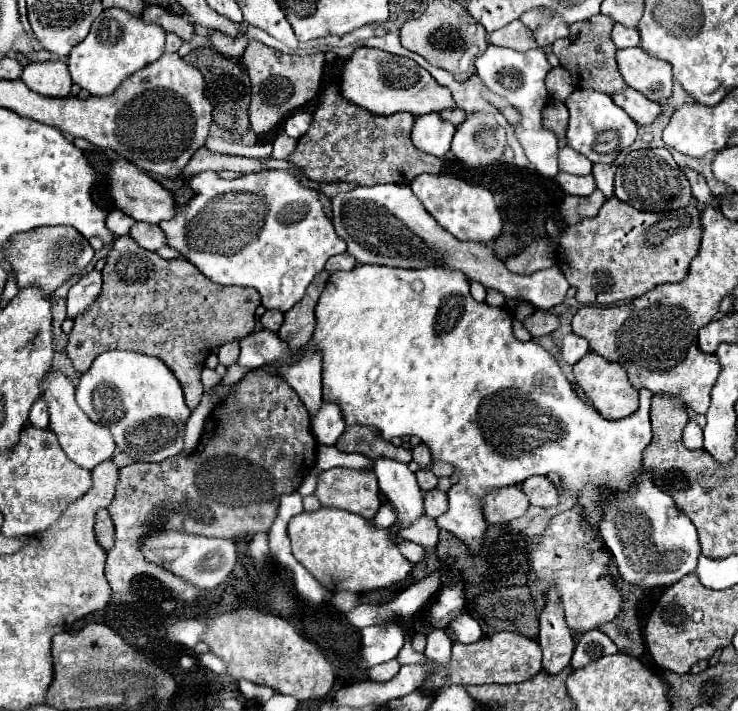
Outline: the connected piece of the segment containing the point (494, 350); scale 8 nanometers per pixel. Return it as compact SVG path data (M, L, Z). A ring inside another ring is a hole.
M357 264L353 270L349 272L335 272L329 276L323 294L317 302L315 308L315 318L317 318L317 326L315 332L309 340L309 344L301 350L303 354L311 354L309 346L319 346L319 350L323 350L323 398L331 398L331 402L339 402L341 410L337 404L329 404L323 402L319 414L313 418L311 428L313 434L317 438L319 444L335 444L337 438L343 434L345 430L345 422L347 426L353 424L361 424L361 426L369 426L381 432L383 440L393 440L393 438L403 438L403 436L419 436L423 440L423 444L431 450L435 460L441 462L449 462L453 466L459 468L459 482L455 486L451 486L449 494L449 510L437 518L437 526L441 530L451 532L453 536L457 536L463 544L467 544L471 554L477 554L483 548L485 542L485 532L487 532L487 522L483 522L483 510L479 510L479 502L483 502L483 494L487 494L487 490L493 488L501 488L501 486L511 486L511 484L521 484L523 480L527 480L529 476L541 474L561 474L561 486L565 492L577 496L577 504L583 508L583 526L589 528L591 532L595 532L593 536L601 536L599 534L599 522L603 520L603 502L607 500L609 494L619 494L623 490L631 490L631 486L635 486L635 478L639 478L639 470L641 470L641 454L643 448L651 442L651 422L649 422L649 404L651 404L651 392L649 390L641 390L639 392L639 408L635 414L623 418L623 420L615 420L609 422L605 420L595 408L587 406L571 388L569 380L565 378L565 374L561 372L557 360L545 350L541 348L537 342L529 340L529 342L521 342L513 336L511 330L511 316L509 312L505 312L503 308L489 308L485 302L477 302L471 298L469 294L469 278L465 278L461 272L457 270L437 270L437 268L423 268L423 270L403 270L403 268L389 268L389 266L375 266L375 264Z

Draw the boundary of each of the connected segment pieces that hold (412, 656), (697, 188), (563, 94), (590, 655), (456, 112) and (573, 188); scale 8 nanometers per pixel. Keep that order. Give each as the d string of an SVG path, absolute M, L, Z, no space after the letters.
M407 640L405 646L403 646L403 650L401 650L401 656L397 656L397 660L401 664L419 664L419 662L425 660L425 656L419 654L419 652L415 652L413 646L411 646L411 640Z
M683 168L683 174L685 174L685 176L689 178L689 182L691 182L691 190L693 190L695 200L699 200L701 204L713 204L713 202L711 202L711 192L709 192L709 186L707 186L705 178L703 178L699 172L691 170L691 168Z
M559 66L559 68L553 68L553 70L547 74L545 86L547 86L547 92L549 92L553 98L561 100L561 102L565 102L567 96L575 90L569 72L567 72L565 68L561 68L561 66Z
M589 630L587 634L581 636L581 640L575 646L573 668L583 668L583 666L607 656L607 654L617 654L617 652L619 650L609 636L605 636L599 630Z
M451 108L451 110L441 110L439 112L439 116L443 118L443 120L447 120L447 122L451 122L451 124L459 124L459 122L463 122L463 118L467 116L461 108Z
M559 172L555 176L555 180L561 184L561 188L567 194L573 194L573 196L591 196L595 192L595 188L597 188L591 174L575 176L575 174L567 174L567 172Z

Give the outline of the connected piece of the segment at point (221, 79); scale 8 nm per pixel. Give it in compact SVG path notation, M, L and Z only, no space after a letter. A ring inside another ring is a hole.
M197 48L191 54L185 56L187 62L195 64L199 68L199 72L205 78L205 94L209 98L209 102L213 104L213 120L215 124L233 130L237 134L245 134L249 130L249 118L247 118L247 108L249 108L249 94L251 94L251 86L249 86L249 76L243 70L243 66L233 60L233 58L225 58L215 54L209 48Z

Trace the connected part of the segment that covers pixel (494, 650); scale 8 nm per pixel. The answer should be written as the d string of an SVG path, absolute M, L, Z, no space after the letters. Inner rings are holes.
M499 632L489 638L481 638L479 642L473 644L461 644L453 642L451 662L449 666L441 666L433 672L431 678L425 680L423 688L425 690L435 690L439 686L451 686L451 684L517 684L527 678L533 678L541 666L541 646L515 632Z

